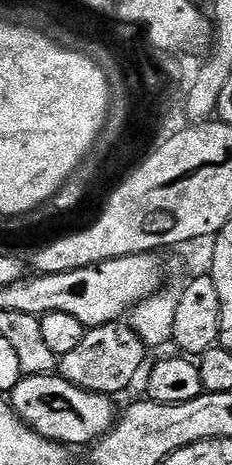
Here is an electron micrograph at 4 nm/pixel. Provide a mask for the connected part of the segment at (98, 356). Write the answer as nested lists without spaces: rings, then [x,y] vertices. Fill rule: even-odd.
[[[128,323],[104,324],[88,329],[83,342],[79,342],[71,354],[60,357],[59,375],[83,390],[113,398],[116,397],[116,392],[132,386],[133,379],[140,374],[141,367],[145,364],[145,352],[147,353],[147,345]]]

